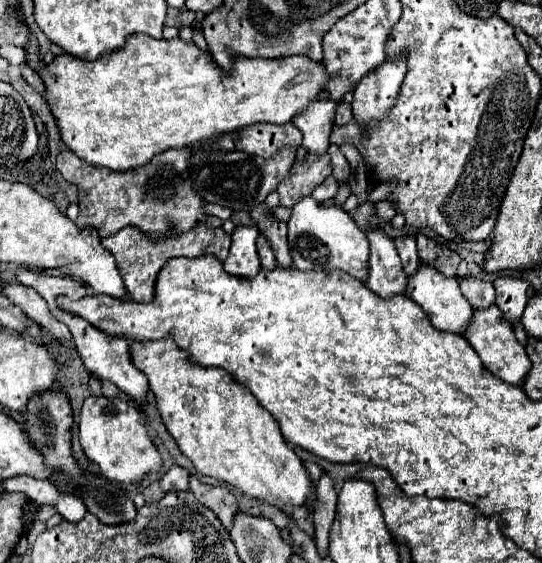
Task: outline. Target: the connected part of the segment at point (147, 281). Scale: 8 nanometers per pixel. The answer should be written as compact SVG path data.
M201 223L201 225L195 225L193 229L189 229L187 233L175 233L173 237L153 239L147 233L143 233L141 229L129 225L129 227L123 227L121 231L117 231L115 235L101 239L101 245L115 257L115 263L117 263L117 269L121 273L121 279L123 279L123 285L127 289L129 299L137 301L137 303L147 303L153 299L153 285L157 279L157 273L161 271L161 267L165 265L167 259L215 255L219 261L225 261L225 257L229 253L231 237L223 229L205 227Z

